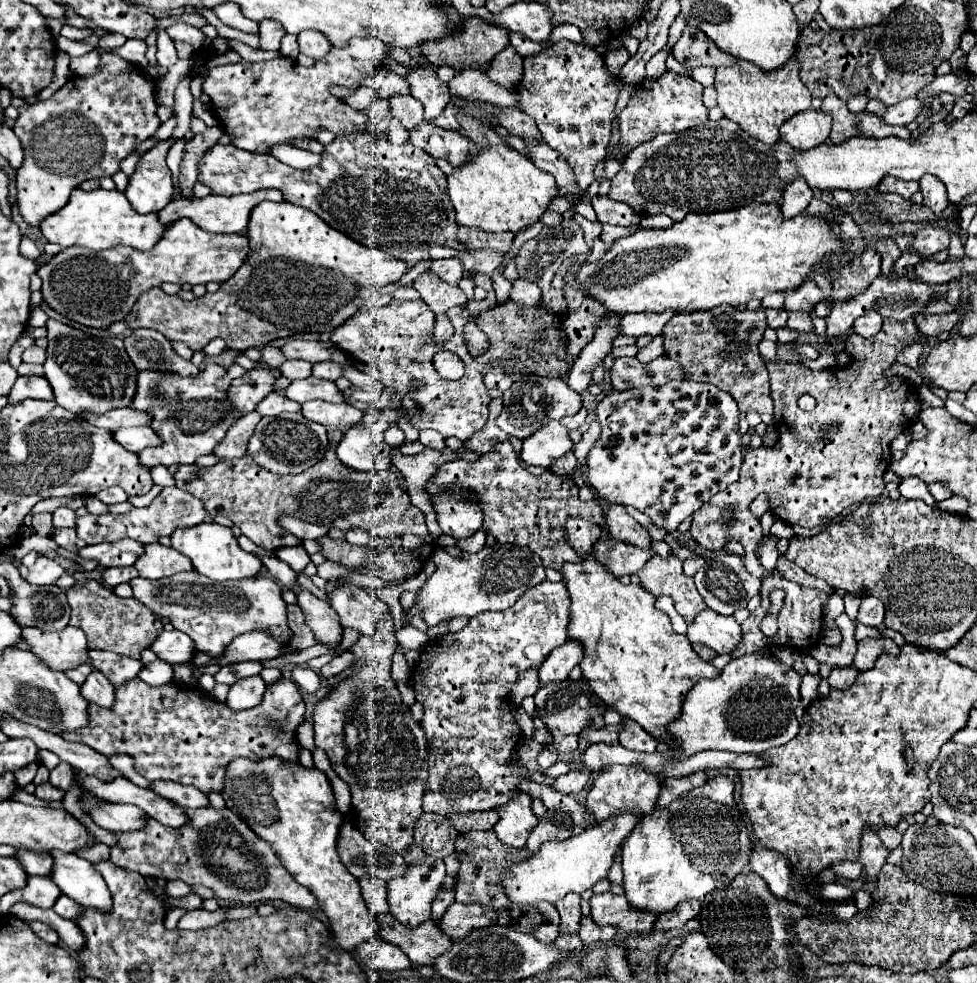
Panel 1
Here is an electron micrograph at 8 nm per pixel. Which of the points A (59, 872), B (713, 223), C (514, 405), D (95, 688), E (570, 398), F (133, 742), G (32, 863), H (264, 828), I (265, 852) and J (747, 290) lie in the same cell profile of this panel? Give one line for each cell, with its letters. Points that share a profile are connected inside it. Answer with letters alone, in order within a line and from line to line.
A
B J
C E
D
F
G
H
I

